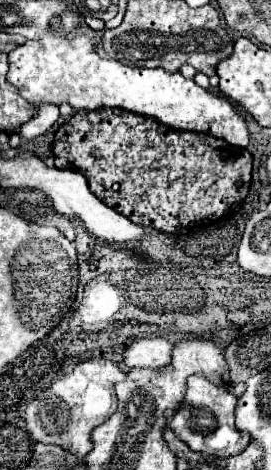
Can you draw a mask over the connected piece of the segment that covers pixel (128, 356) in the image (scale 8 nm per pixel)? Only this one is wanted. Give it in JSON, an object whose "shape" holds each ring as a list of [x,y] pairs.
{"shape":[[[161,336],[141,338],[123,352],[123,362],[129,368],[161,368],[171,362],[171,350],[173,344]]]}

